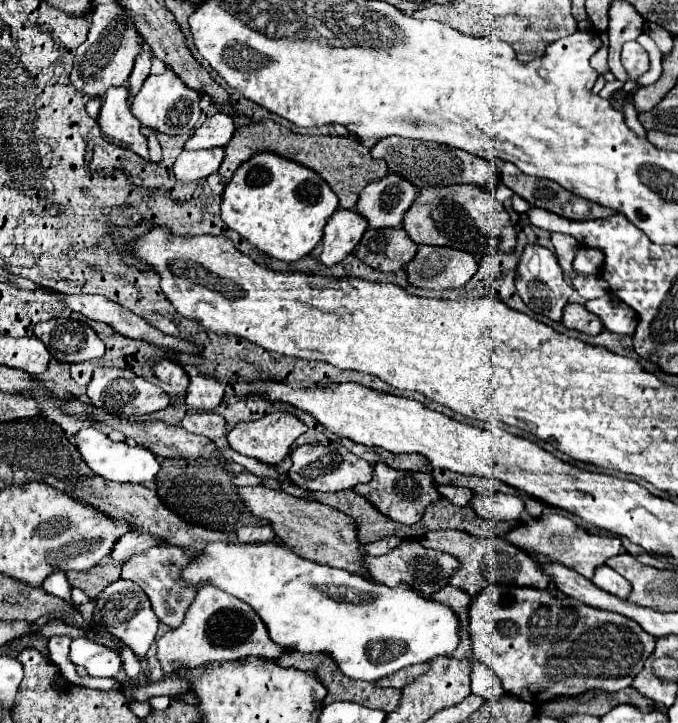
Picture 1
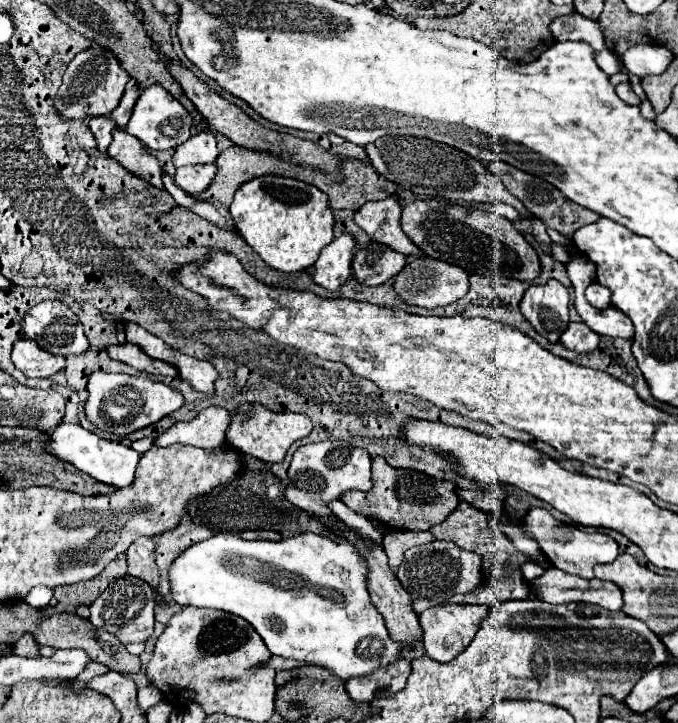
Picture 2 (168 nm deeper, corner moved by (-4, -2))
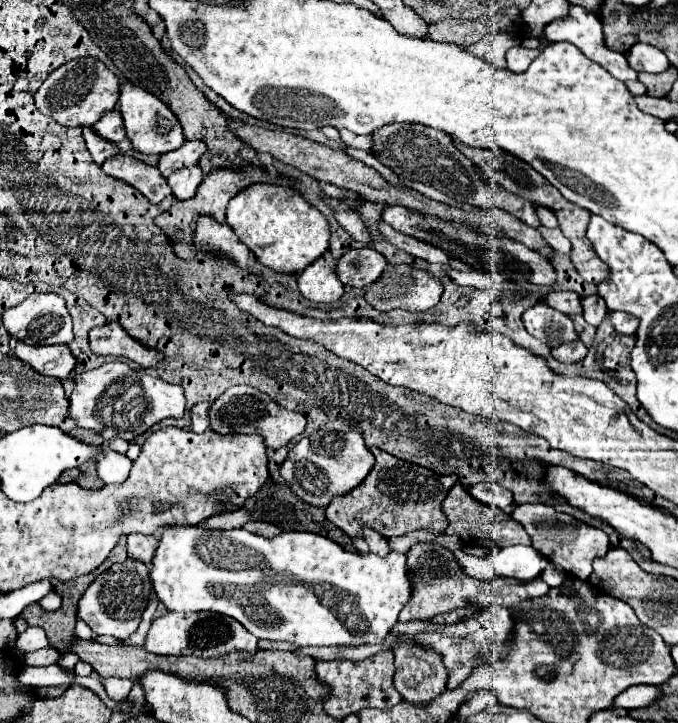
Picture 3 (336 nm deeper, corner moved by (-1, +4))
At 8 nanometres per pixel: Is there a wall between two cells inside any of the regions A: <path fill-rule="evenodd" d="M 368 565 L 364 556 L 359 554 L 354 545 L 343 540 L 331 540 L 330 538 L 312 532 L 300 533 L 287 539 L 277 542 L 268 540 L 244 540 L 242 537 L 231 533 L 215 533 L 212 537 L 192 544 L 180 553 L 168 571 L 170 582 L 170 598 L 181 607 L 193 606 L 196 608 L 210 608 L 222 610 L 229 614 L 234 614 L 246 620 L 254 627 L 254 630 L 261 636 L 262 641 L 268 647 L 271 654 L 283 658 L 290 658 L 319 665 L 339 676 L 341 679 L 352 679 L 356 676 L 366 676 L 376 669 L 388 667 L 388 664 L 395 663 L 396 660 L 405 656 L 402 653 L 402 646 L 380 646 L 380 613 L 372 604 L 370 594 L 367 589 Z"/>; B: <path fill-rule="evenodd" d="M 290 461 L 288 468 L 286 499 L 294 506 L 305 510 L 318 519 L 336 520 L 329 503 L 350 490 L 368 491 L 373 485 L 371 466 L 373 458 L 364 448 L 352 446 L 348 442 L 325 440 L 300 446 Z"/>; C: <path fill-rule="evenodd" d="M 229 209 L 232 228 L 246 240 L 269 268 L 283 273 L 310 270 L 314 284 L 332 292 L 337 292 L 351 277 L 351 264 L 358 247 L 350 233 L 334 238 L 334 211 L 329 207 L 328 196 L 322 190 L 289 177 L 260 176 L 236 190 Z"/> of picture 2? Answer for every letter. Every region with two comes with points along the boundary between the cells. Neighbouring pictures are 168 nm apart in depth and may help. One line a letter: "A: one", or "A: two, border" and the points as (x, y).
A: one
B: one
C: two, border (334, 239), (319, 252), (319, 256), (310, 269)

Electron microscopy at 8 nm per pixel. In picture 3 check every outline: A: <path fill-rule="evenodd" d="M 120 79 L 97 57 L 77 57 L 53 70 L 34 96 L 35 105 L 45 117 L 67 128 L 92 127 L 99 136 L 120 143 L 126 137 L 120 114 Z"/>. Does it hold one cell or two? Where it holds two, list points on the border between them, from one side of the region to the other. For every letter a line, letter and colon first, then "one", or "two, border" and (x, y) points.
A: two, border (118, 108), (106, 110), (92, 126)

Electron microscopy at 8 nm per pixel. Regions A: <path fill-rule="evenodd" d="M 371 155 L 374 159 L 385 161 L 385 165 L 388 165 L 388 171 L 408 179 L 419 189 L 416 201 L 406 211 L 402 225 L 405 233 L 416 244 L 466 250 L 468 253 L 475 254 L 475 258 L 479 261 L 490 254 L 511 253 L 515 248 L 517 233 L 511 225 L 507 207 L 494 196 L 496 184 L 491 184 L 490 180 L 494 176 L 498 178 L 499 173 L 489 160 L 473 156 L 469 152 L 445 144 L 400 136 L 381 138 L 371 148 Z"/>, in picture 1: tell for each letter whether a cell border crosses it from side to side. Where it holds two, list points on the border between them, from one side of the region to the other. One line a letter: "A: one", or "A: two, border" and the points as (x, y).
A: two, border (419, 189), (425, 185), (471, 183), (485, 186), (493, 193)

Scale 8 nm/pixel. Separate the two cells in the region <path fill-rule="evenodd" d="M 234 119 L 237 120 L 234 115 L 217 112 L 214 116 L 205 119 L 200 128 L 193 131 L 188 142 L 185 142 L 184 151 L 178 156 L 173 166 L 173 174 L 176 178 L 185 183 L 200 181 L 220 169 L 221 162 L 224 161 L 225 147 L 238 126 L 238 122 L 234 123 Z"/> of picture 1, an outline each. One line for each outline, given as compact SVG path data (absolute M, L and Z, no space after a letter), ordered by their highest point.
M217 112L205 119L200 128L193 131L193 135L185 142L185 150L203 150L228 145L236 131L238 122L236 116Z
M224 146L194 151L184 149L175 161L173 174L185 183L206 179L220 169L224 155Z

